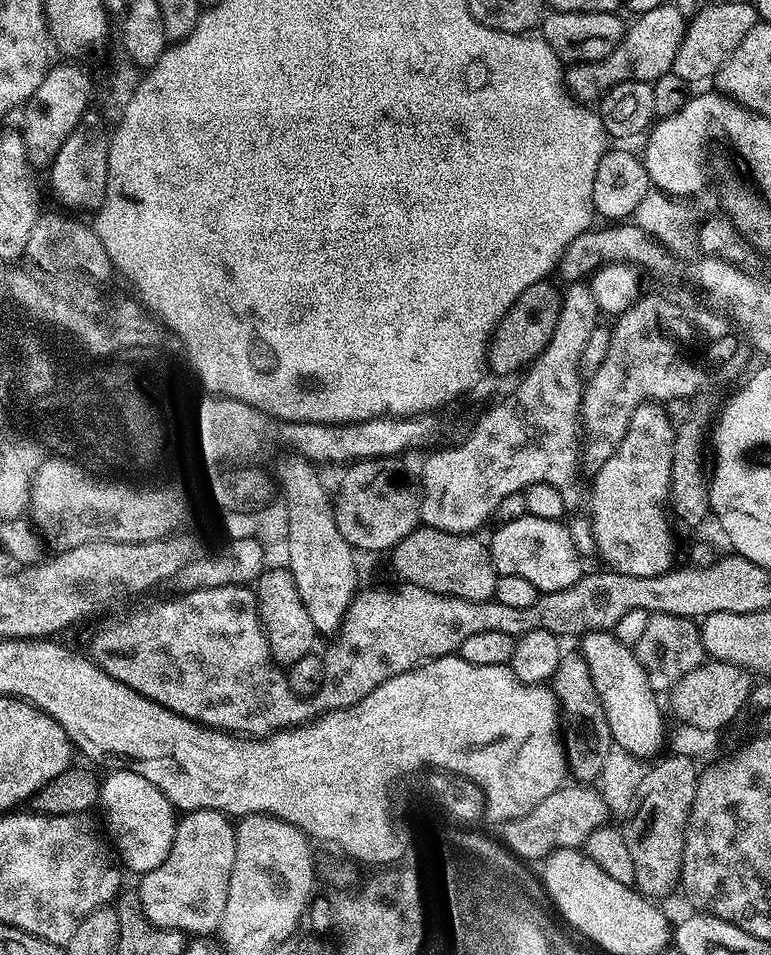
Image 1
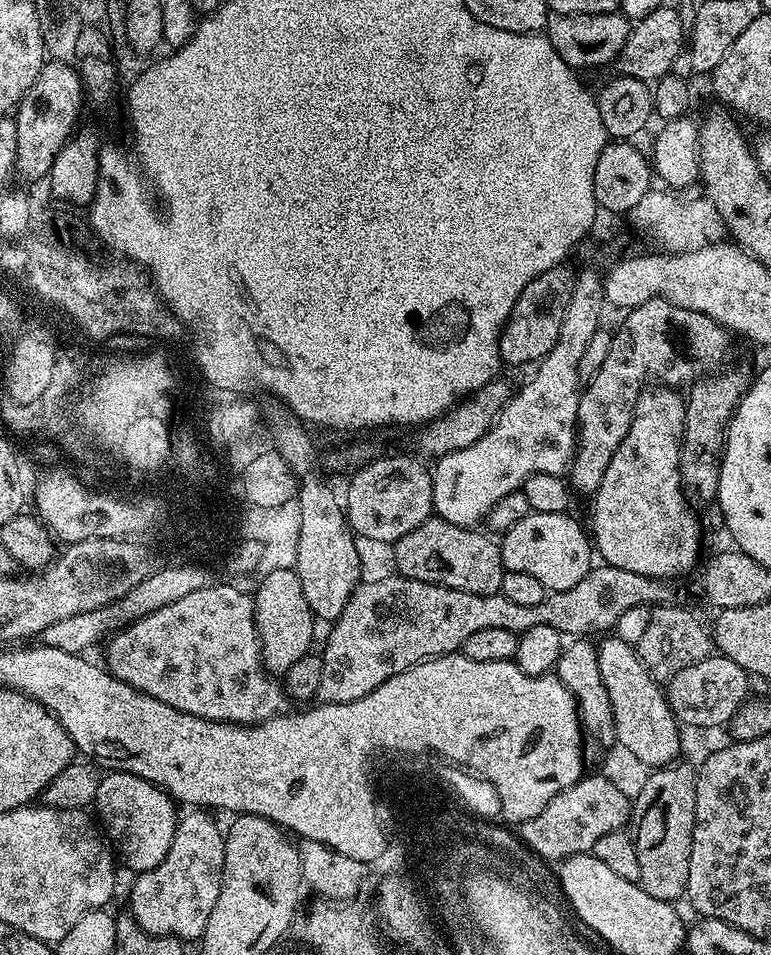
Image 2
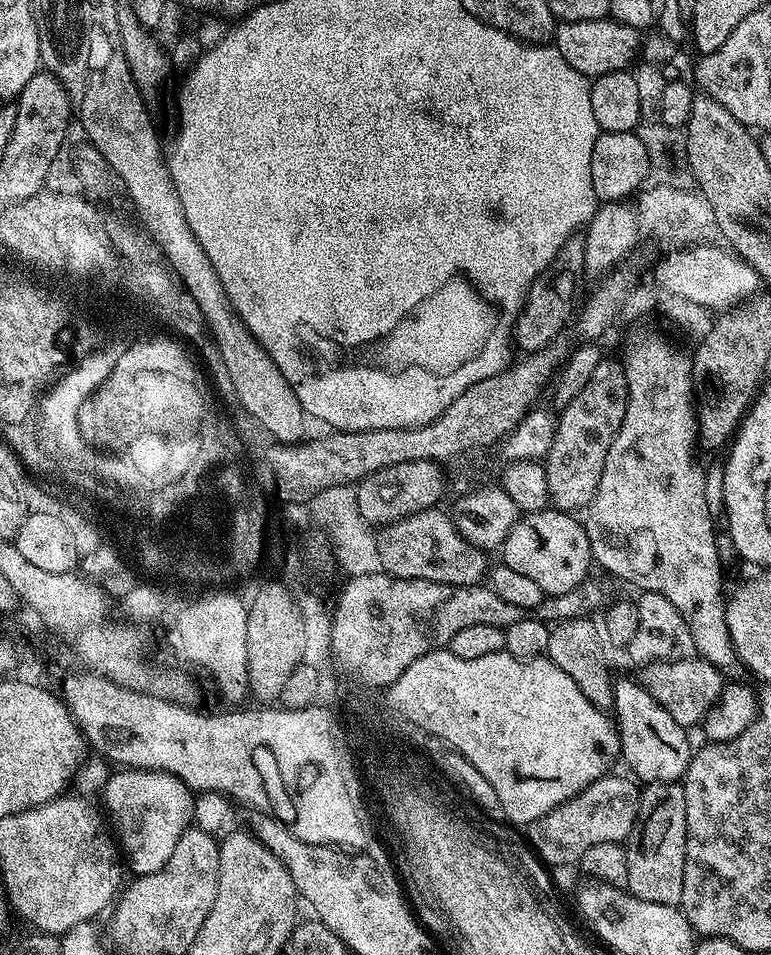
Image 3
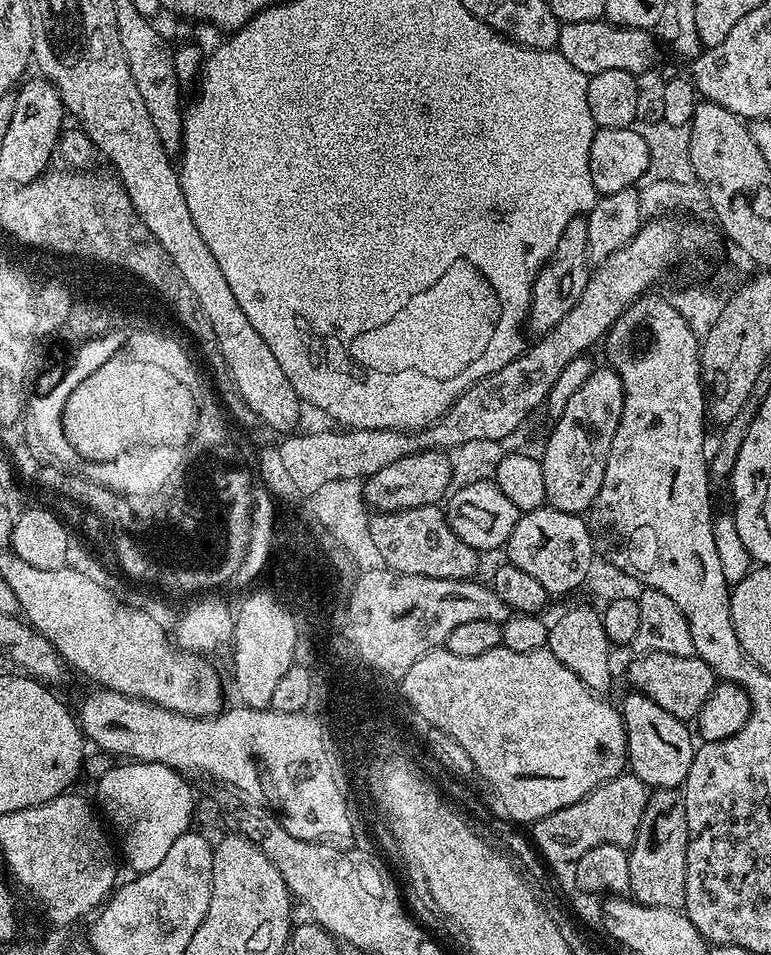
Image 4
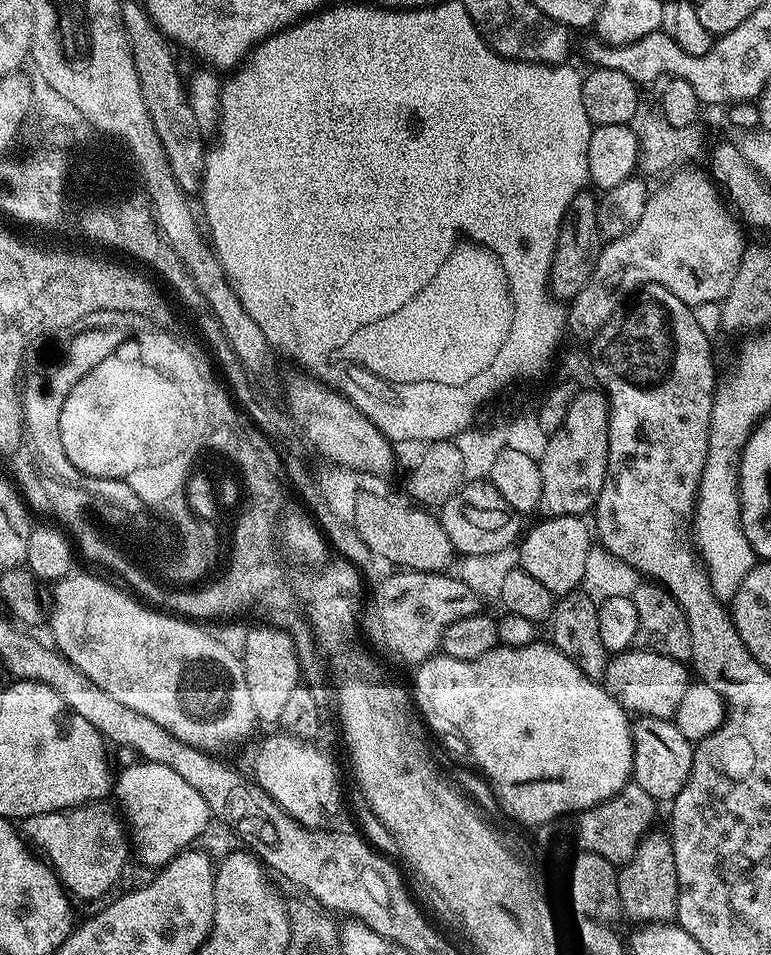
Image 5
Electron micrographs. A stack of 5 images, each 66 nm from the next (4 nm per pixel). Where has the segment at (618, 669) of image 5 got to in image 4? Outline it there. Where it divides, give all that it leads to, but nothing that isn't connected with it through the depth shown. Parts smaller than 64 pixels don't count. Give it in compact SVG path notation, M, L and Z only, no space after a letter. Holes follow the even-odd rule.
M647 652L635 657L636 661L628 668L628 680L631 687L644 696L649 696L662 710L674 714L674 718L685 722L697 719L704 703L710 699L717 688L718 677L702 662L699 656L675 656Z

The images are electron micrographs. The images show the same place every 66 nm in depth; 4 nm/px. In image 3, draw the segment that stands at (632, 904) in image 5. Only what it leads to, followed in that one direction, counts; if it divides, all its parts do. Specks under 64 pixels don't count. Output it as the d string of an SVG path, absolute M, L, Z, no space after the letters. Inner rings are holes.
M680 782L649 784L641 791L636 824L626 844L628 853L627 891L646 902L679 905L686 870L686 794Z

